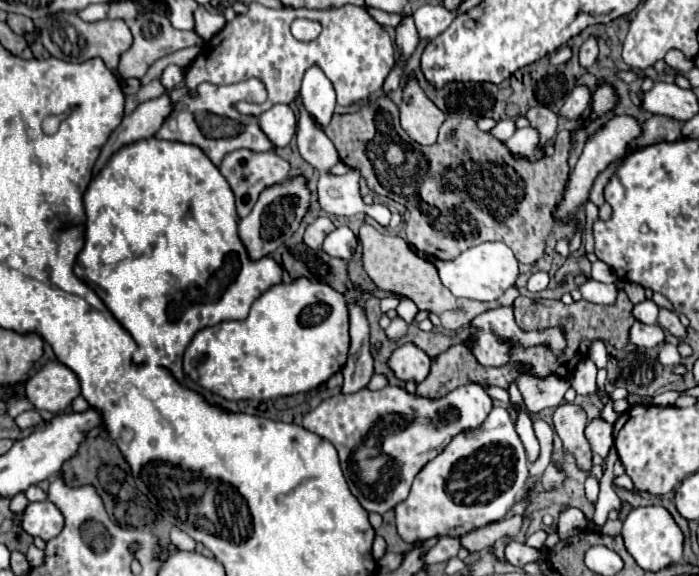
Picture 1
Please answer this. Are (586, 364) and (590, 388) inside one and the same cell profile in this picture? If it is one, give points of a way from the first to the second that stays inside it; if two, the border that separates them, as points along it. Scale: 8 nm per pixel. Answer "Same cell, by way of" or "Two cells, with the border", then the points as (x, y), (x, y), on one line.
Same cell, by way of (589, 376)

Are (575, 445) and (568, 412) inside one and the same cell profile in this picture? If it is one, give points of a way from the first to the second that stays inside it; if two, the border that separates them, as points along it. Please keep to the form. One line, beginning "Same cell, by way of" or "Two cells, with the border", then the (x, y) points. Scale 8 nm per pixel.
Same cell, by way of (572, 429)

